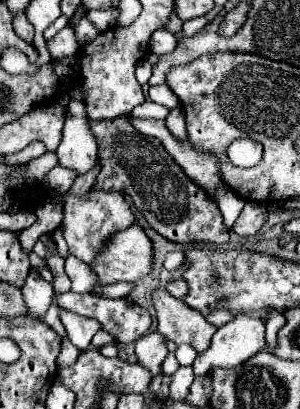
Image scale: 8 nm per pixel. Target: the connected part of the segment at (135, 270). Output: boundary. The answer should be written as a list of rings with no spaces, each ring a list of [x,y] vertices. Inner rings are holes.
[[[139,225],[107,237],[89,269],[101,285],[117,281],[139,281],[151,271],[151,241]]]

